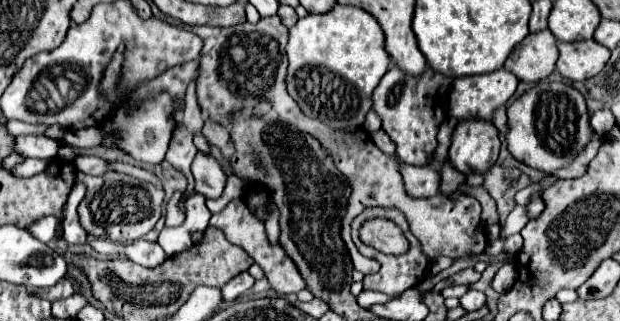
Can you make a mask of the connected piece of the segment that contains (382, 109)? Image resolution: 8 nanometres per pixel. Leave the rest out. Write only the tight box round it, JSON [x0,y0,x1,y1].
[373,67,451,165]

